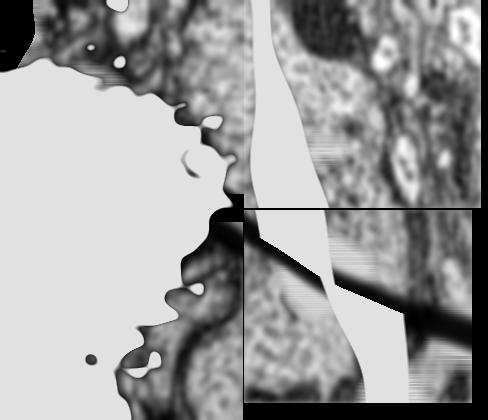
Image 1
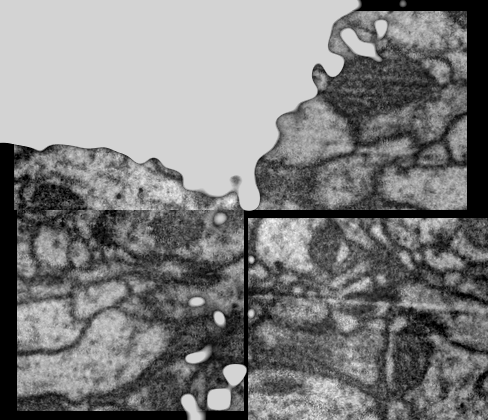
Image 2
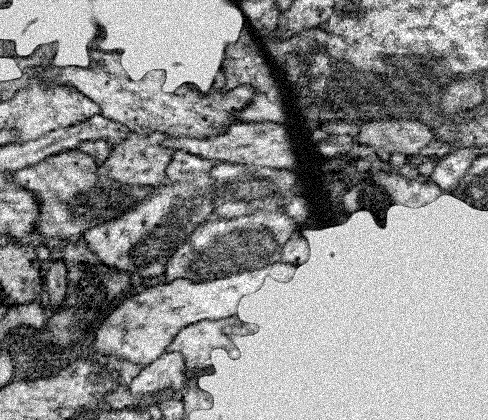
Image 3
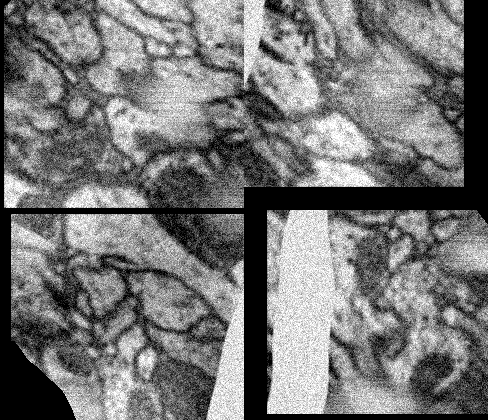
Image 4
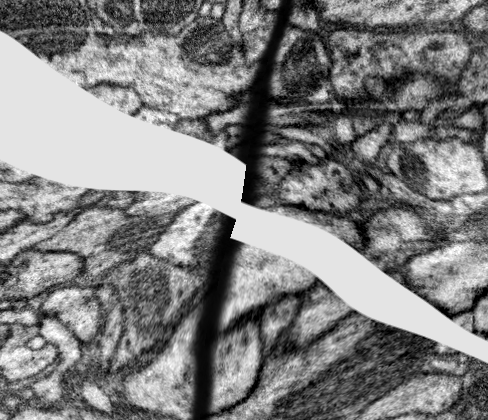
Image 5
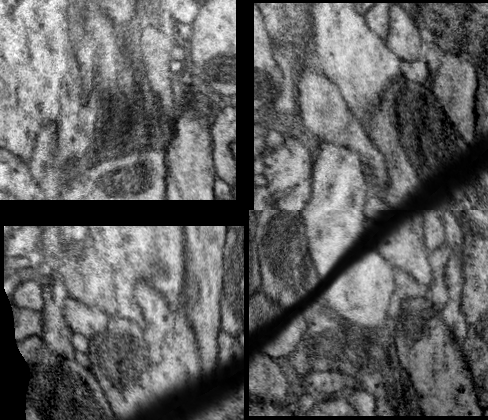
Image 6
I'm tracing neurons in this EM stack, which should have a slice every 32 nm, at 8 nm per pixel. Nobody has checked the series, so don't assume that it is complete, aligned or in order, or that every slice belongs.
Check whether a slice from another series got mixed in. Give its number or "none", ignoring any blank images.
1

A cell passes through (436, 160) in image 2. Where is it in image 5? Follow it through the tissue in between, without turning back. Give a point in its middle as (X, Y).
(277, 320)

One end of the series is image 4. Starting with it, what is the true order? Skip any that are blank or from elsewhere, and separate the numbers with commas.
4, 6, 3, 2, 5

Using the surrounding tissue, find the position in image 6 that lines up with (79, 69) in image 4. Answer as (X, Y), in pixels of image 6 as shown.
(287, 401)

